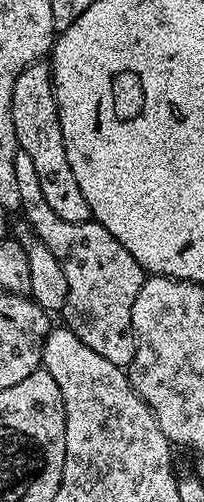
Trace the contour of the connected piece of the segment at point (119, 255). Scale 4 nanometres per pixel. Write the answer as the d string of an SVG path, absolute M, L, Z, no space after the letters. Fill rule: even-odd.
M23 151L16 153L16 181L20 181L20 211L26 214L25 226L41 243L48 245L52 257L60 261L60 269L64 269L68 277L68 301L60 313L61 318L66 318L63 319L65 326L76 333L88 349L112 361L112 365L129 368L138 348L132 329L132 304L136 302L136 293L140 293L140 285L148 277L147 272L104 225L93 221L64 221L52 213L48 201L44 201L36 169L28 153Z

